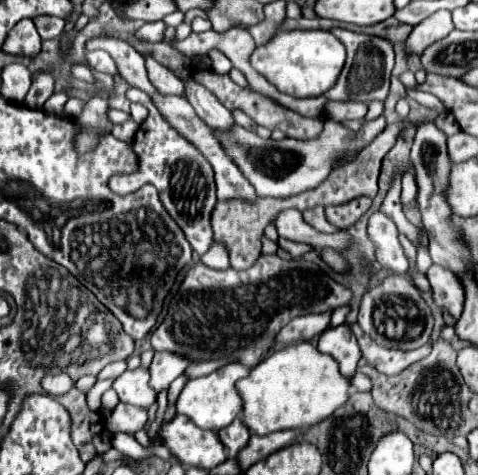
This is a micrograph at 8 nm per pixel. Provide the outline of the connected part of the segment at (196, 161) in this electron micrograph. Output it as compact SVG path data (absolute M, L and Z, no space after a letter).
M130 88L126 92L130 102L144 104L150 114L139 126L133 142L133 150L140 159L138 170L130 175L114 175L110 178L108 186L120 195L129 194L140 189L144 184L154 184L160 192L160 200L174 222L186 234L190 246L202 256L214 242L214 232L210 226L210 216L216 206L216 186L214 172L210 162L202 156L202 152L188 142L154 106L150 94L138 88Z

